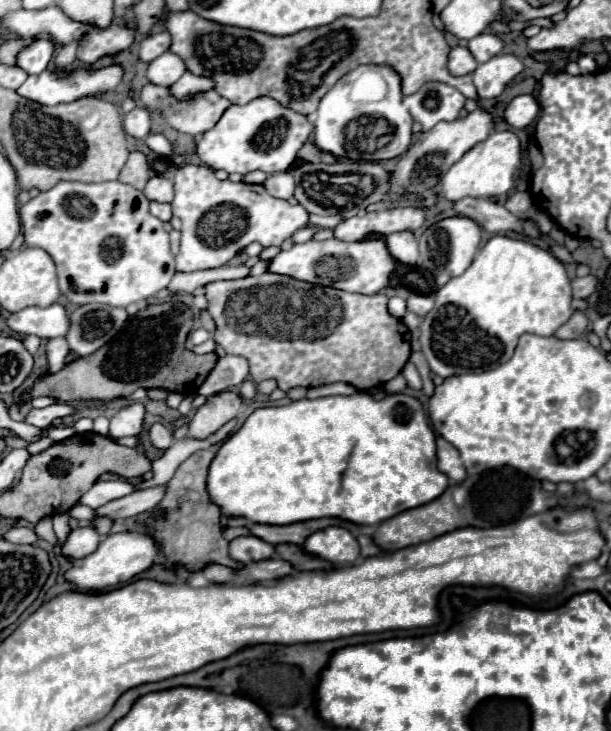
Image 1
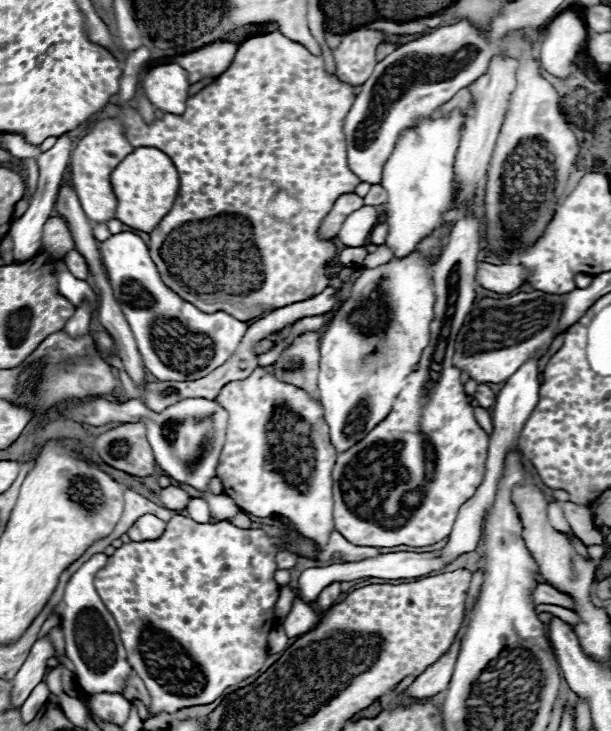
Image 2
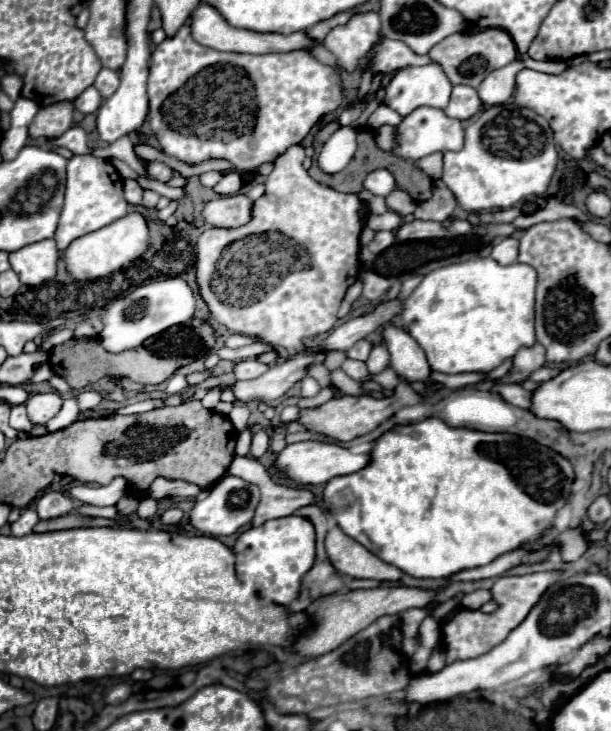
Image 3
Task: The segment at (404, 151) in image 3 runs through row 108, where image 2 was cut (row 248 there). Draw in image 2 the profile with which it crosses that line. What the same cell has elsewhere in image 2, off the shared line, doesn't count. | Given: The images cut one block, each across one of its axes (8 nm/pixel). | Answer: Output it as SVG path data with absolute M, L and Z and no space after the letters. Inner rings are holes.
M454 222L436 228L404 258L392 258L376 268L364 268L352 282L350 296L340 302L336 316L320 330L318 396L324 406L324 420L330 428L330 440L338 452L352 448L364 434L368 434L368 430L390 414L406 378L420 362L422 350L428 346L436 302L432 258L438 256L438 248L450 234L452 226ZM366 300L382 300L390 308L388 330L380 336L366 334L356 324L348 322L350 314Z

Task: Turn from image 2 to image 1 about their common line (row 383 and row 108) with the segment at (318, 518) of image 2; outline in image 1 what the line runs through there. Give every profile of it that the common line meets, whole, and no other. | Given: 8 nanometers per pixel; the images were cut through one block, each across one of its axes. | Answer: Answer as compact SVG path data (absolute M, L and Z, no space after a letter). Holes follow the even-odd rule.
M264 96L244 106L230 106L220 122L198 142L198 158L212 170L226 170L228 174L248 174L254 170L268 174L286 172L296 162L296 154L312 130L314 126L308 116L296 114L280 106L276 100Z

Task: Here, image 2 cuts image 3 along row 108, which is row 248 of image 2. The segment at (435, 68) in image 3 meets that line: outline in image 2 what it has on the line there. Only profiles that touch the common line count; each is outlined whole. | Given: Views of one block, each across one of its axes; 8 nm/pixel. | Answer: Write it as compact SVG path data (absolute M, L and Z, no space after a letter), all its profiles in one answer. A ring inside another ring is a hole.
M432 114L430 118L420 120L414 128L408 128L400 136L384 166L382 186L388 190L386 222L390 224L386 244L392 246L394 256L398 258L410 254L422 238L446 222L442 214L448 212L454 202L454 156L458 150L462 122L462 114L450 114L448 118Z

